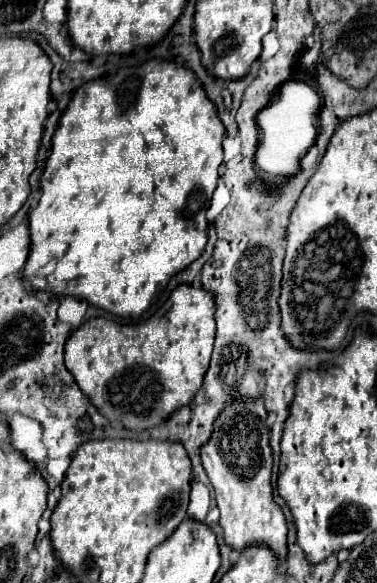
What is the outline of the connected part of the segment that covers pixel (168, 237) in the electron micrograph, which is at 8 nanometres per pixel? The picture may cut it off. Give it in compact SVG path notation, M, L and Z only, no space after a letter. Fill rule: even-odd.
M150 60L140 64L138 68L122 68L118 74L102 78L102 80L90 80L84 86L80 86L66 108L66 112L60 118L60 126L52 138L52 150L46 160L46 168L40 176L40 188L42 196L36 208L30 210L28 216L28 228L30 228L30 256L22 268L22 278L30 278L30 284L34 290L44 290L54 296L74 296L78 300L86 300L106 312L114 312L118 316L140 316L144 314L160 296L160 292L166 288L170 278L184 268L188 268L206 246L206 210L210 206L210 198L216 190L218 178L220 178L220 164L222 164L222 140L226 136L224 124L218 118L216 106L208 100L206 92L202 90L200 82L196 80L194 72L186 66L178 66L174 62L164 60ZM50 260L56 260L56 268L48 276L36 276L38 270L42 270Z

